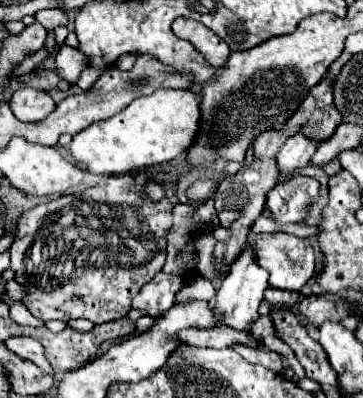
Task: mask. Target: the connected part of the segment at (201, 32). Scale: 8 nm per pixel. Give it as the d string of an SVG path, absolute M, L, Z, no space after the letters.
M178 18L174 24L172 24L172 30L178 38L182 40L188 40L204 58L206 62L216 68L216 70L222 70L228 56L230 56L230 48L228 44L218 38L210 28L206 28L204 24L196 22L196 20L186 20L186 18Z

